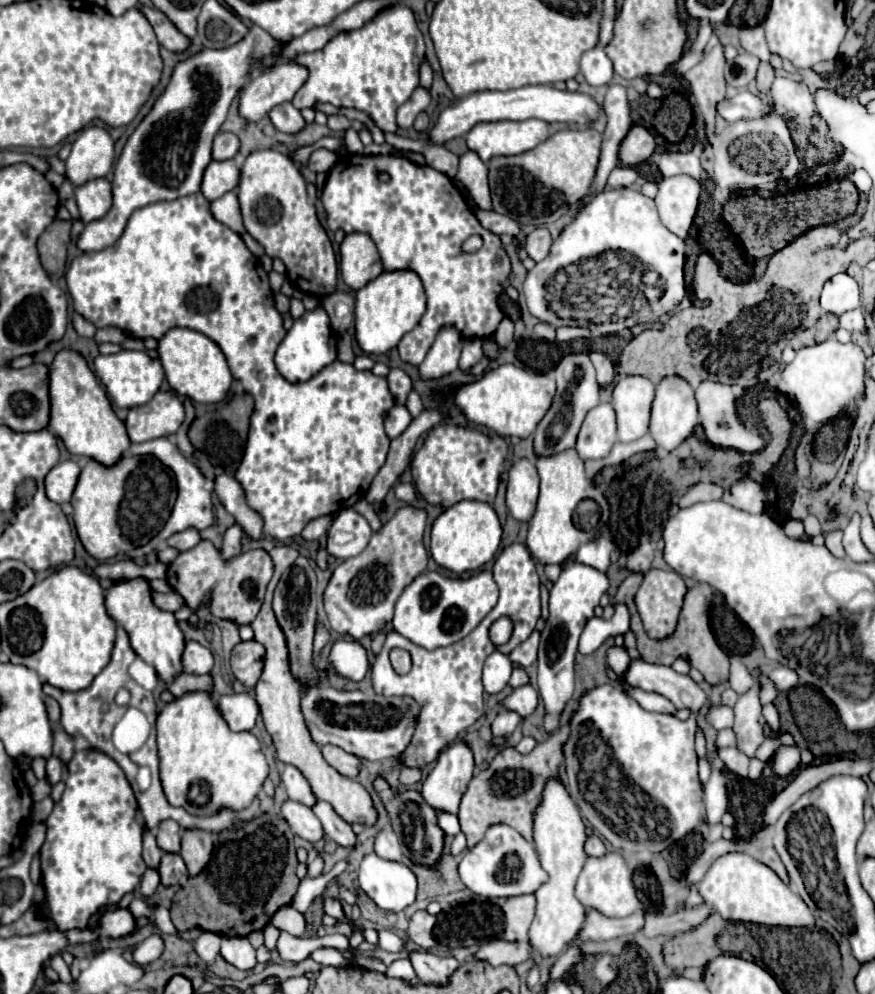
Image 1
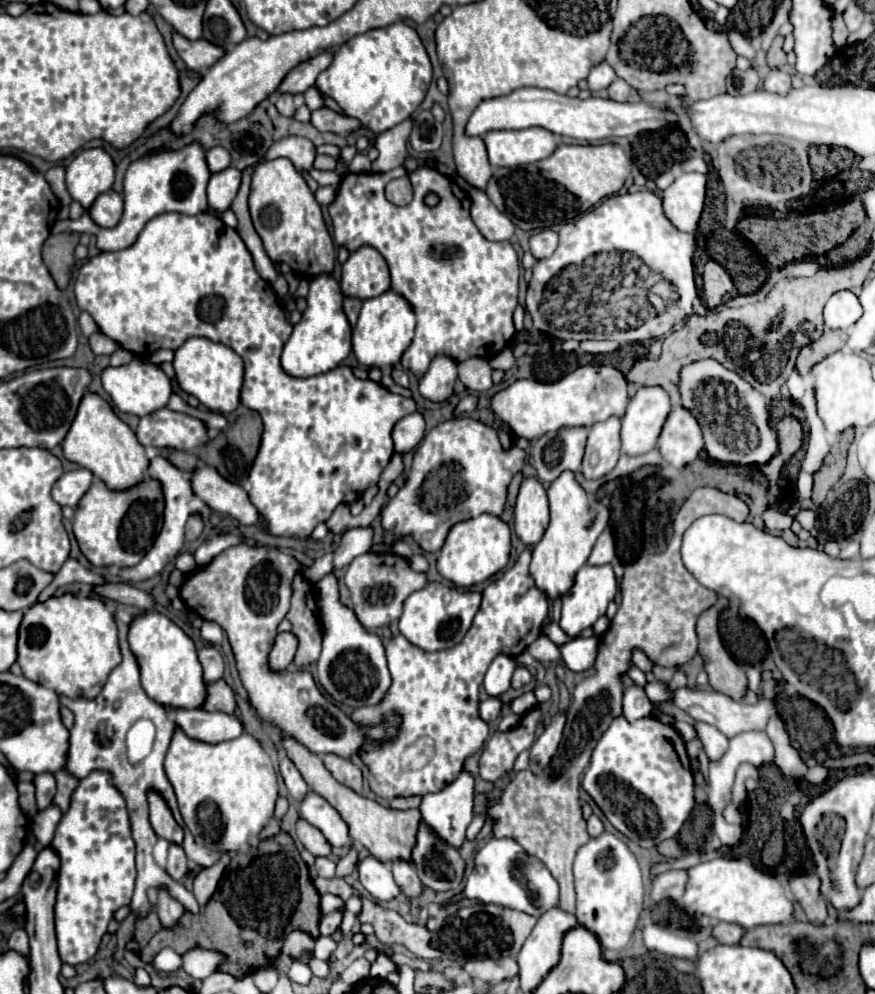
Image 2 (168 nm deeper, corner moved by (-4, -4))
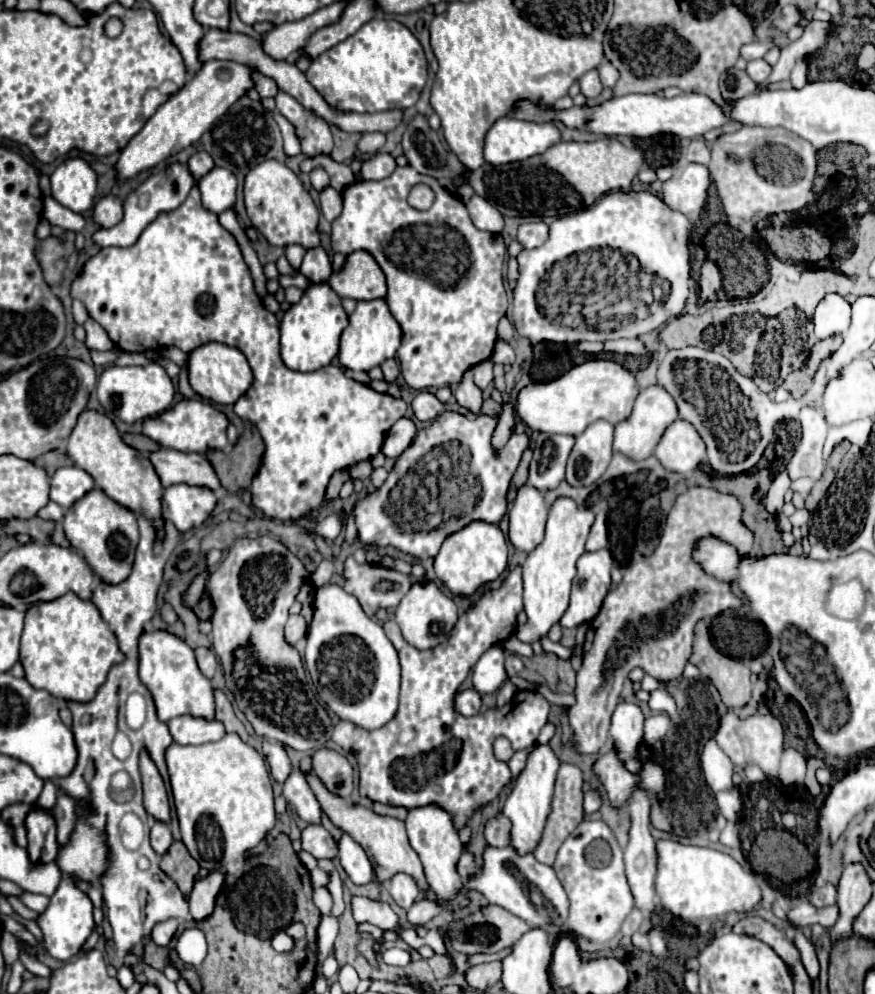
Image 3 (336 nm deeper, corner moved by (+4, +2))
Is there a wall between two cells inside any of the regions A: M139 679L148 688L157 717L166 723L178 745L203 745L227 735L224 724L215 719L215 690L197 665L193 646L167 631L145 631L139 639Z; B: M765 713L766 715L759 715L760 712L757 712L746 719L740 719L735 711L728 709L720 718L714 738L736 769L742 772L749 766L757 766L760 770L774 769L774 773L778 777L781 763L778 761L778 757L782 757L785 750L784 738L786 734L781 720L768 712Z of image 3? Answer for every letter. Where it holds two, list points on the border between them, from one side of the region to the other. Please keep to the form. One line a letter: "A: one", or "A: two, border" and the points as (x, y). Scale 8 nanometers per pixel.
A: two, border (214, 719), (206, 720), (200, 716), (175, 715), (166, 723)
B: one

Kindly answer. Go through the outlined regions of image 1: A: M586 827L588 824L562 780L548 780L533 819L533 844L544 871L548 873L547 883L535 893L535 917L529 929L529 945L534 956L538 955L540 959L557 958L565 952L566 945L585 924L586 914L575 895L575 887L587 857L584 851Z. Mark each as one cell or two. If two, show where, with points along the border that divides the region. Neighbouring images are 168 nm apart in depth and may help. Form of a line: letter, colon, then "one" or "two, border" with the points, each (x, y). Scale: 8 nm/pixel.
A: one

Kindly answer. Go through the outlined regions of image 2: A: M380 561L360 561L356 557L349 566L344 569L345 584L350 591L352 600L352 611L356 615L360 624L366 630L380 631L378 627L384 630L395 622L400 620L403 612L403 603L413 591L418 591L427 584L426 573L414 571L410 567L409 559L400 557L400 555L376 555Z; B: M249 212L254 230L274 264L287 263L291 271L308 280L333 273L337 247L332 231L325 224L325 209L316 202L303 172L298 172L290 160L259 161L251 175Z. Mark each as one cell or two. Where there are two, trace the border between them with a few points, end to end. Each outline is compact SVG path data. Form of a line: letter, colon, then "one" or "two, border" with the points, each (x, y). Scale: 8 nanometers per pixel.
A: one
B: one

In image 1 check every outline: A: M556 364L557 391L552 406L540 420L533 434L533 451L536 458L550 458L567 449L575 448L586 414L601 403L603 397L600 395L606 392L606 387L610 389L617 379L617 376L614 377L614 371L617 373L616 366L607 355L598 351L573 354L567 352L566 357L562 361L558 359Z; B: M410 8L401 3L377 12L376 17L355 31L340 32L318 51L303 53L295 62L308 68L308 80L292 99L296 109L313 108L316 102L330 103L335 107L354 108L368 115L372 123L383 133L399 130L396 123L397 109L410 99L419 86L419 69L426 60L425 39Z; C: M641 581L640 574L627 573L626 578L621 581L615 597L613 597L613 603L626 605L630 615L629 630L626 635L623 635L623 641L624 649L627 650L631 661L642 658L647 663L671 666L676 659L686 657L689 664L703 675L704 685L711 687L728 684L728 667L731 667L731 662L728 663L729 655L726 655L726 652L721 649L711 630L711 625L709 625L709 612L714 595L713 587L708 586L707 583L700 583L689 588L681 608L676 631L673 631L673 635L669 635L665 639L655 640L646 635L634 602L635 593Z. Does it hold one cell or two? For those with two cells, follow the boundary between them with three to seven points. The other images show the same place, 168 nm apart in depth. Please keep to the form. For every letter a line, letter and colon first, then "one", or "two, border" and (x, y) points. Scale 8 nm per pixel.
A: two, border (588, 353), (595, 370), (595, 381), (603, 391)
B: one
C: two, border (629, 628), (635, 637), (636, 648), (641, 657)

